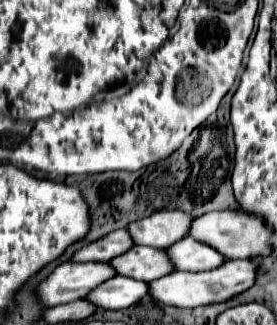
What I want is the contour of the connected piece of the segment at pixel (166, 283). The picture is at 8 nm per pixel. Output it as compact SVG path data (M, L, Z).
M229 259L221 267L201 273L187 273L187 271L175 271L171 275L165 275L157 281L149 283L149 293L157 301L173 307L203 307L211 303L225 303L233 299L235 295L241 295L249 287L253 287L255 277L259 271L259 259Z

